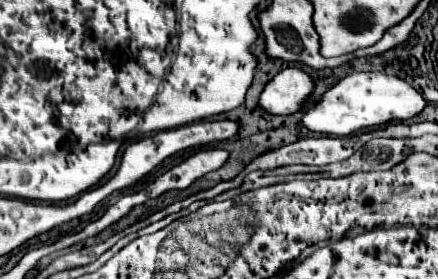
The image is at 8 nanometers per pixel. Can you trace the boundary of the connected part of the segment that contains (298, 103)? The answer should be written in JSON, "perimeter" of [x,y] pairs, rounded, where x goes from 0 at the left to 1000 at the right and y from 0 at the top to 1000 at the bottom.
{"perimeter":[[[655,240],[632,262],[600,319],[591,369],[623,412],[664,412],[687,398],[719,319],[719,283],[687,240]]]}

